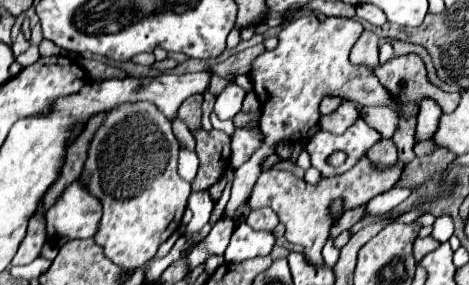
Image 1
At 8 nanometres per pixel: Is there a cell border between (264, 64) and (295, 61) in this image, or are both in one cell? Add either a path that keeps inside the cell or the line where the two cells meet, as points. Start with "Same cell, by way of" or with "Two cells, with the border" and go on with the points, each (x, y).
Same cell, by way of (279, 61)

